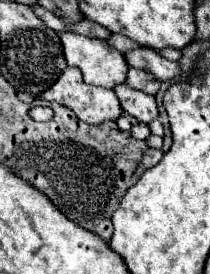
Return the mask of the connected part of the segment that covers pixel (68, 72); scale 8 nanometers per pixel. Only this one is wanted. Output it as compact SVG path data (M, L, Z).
M66 68L54 86L44 90L38 98L54 100L70 108L86 124L102 124L106 120L118 120L122 116L116 94L106 88L92 88L84 84L78 68Z

